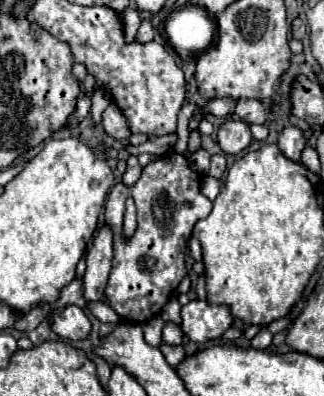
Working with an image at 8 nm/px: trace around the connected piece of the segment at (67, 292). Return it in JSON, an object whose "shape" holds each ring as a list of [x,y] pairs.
{"shape":[[[72,280],[68,286],[64,286],[64,288],[60,290],[58,300],[54,300],[50,306],[52,306],[52,310],[54,310],[54,308],[64,308],[64,306],[68,306],[68,304],[74,304],[74,306],[80,306],[80,308],[86,306],[86,302],[84,302],[84,298],[82,298],[82,282],[80,282],[80,280]]]}

